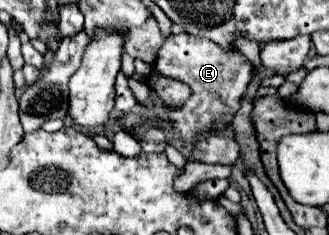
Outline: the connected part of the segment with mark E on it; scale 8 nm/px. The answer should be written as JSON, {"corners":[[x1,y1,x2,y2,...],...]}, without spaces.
{"corners":[[190,33,168,35,164,45,158,49,154,69,164,77,184,81,192,89,190,99,182,105,164,105,174,139,180,139,184,143,194,143,198,133,216,131,214,123,218,121,230,127,236,111,240,109,240,99,244,97,248,79,252,75,252,63,240,51,224,53,216,43,204,37,192,37]]}

